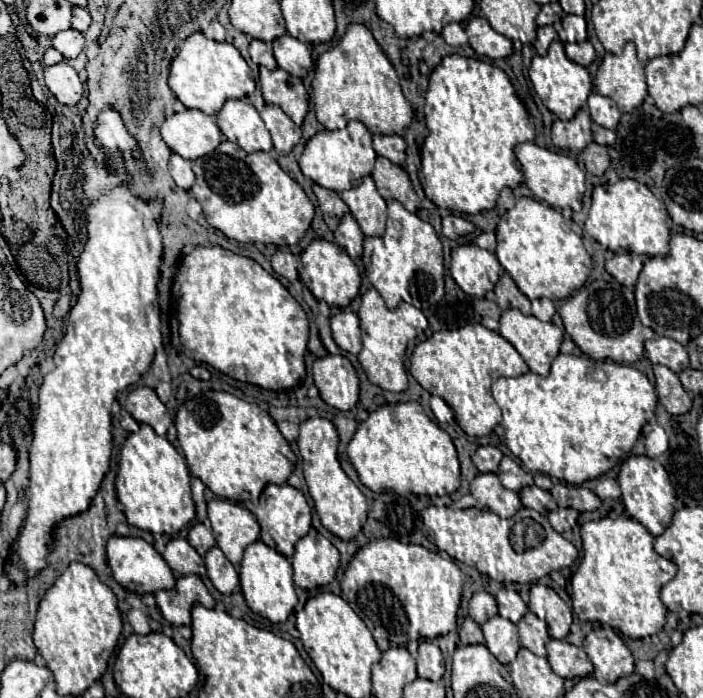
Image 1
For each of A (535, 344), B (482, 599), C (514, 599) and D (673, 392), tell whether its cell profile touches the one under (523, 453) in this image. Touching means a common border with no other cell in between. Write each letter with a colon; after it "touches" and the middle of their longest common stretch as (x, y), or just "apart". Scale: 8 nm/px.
A: touches (548, 372)
B: apart
C: apart
D: touches (656, 392)

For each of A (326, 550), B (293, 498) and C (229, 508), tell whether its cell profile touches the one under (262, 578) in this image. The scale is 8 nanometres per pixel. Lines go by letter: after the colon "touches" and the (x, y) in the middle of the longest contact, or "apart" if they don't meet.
A: touches (292, 573)
B: touches (274, 549)
C: touches (244, 552)

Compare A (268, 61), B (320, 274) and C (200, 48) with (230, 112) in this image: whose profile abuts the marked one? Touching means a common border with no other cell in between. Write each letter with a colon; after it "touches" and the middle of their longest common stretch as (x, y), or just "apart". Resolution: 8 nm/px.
A: apart
B: apart
C: touches (226, 101)

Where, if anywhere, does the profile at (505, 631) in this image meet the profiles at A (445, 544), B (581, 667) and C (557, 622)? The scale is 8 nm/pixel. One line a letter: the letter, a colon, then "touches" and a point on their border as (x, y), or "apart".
A: apart
B: apart
C: apart

